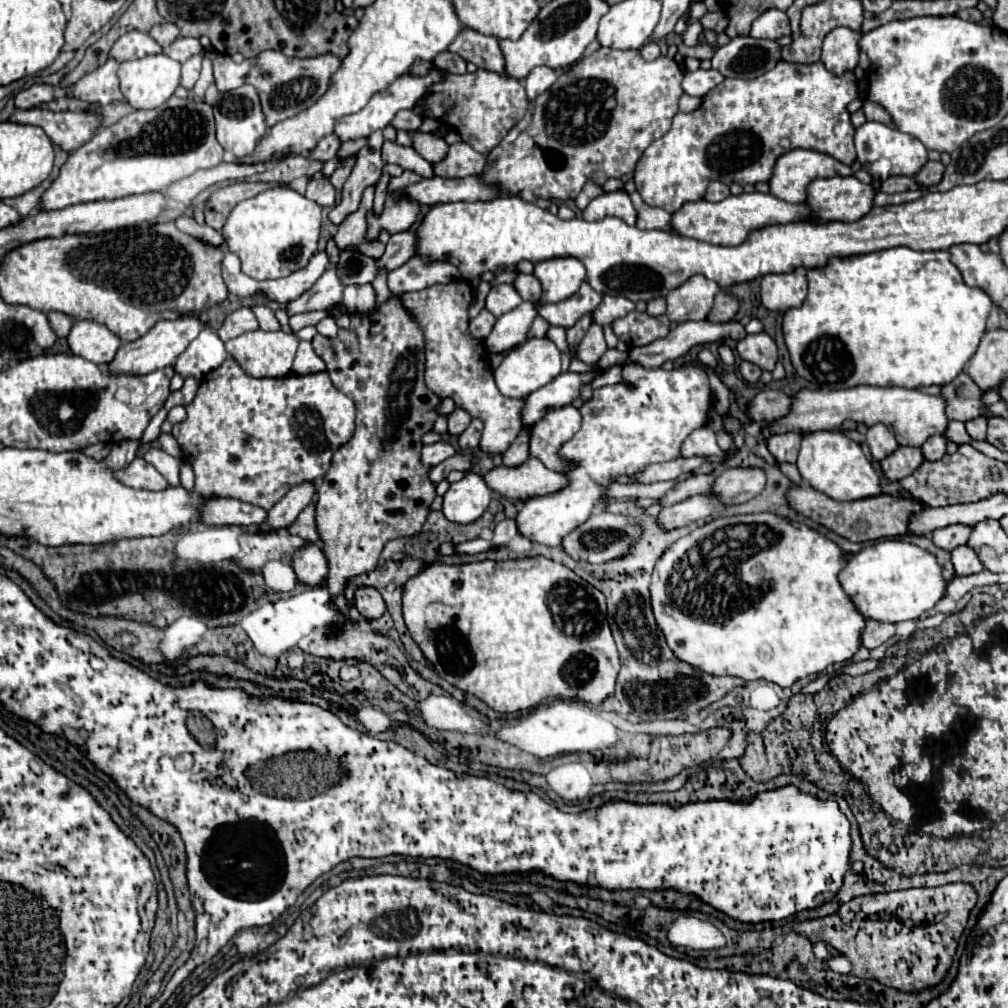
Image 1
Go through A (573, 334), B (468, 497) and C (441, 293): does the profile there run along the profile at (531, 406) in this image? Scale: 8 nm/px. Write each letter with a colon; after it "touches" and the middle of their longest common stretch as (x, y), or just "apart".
A: apart
B: apart
C: touches (522, 410)

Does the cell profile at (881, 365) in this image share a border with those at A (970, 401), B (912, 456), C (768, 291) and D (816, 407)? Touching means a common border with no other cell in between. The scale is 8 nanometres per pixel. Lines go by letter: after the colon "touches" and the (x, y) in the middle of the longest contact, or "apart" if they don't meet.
A: touches (953, 379)
B: apart
C: touches (806, 294)
D: touches (868, 385)

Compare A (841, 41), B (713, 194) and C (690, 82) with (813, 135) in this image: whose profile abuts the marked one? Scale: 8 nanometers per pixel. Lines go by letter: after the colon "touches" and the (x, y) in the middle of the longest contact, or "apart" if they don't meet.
A: touches (832, 72)
B: touches (714, 180)
C: touches (713, 87)

